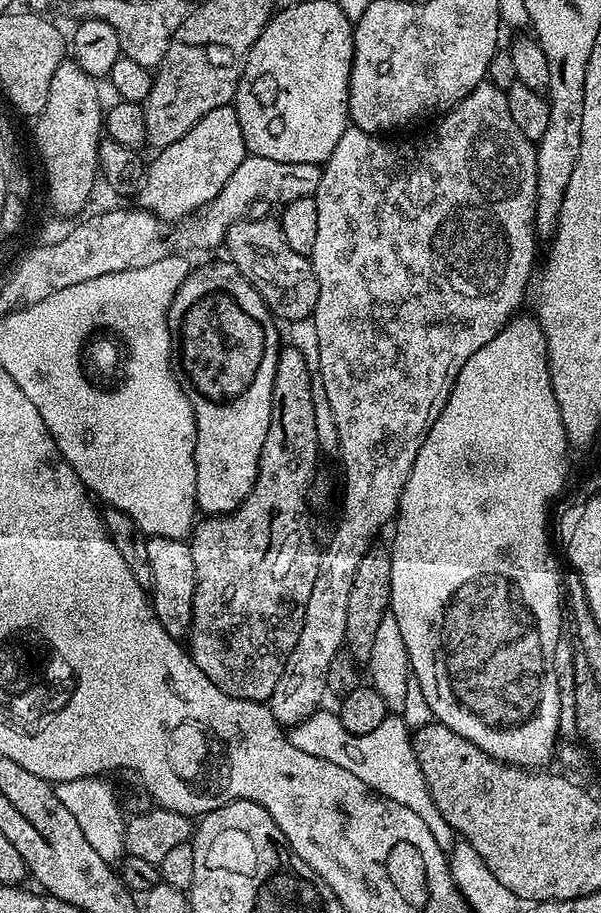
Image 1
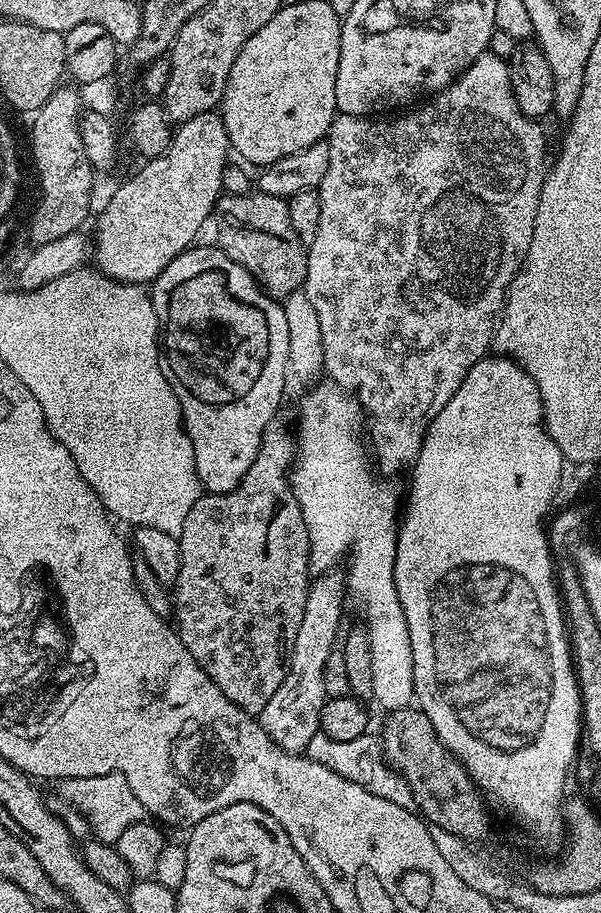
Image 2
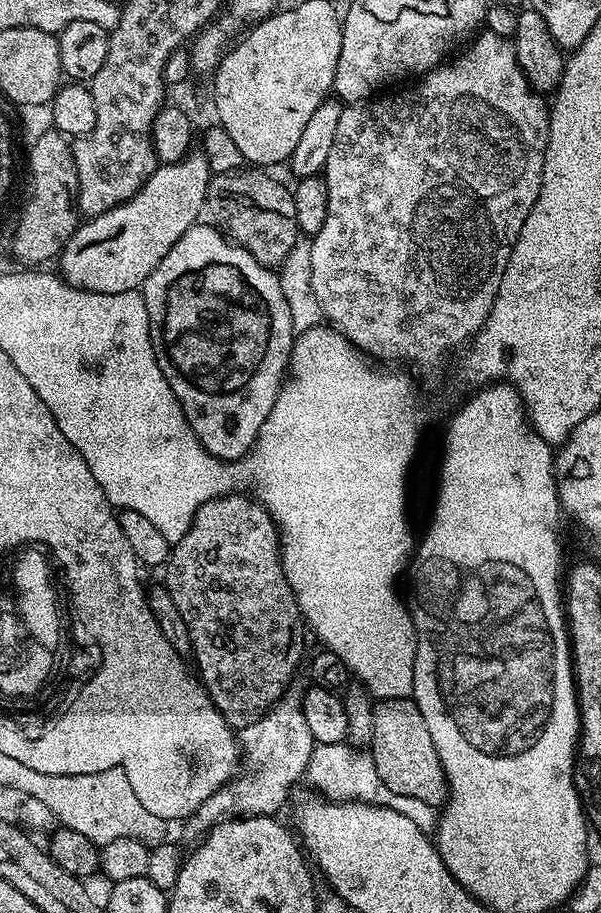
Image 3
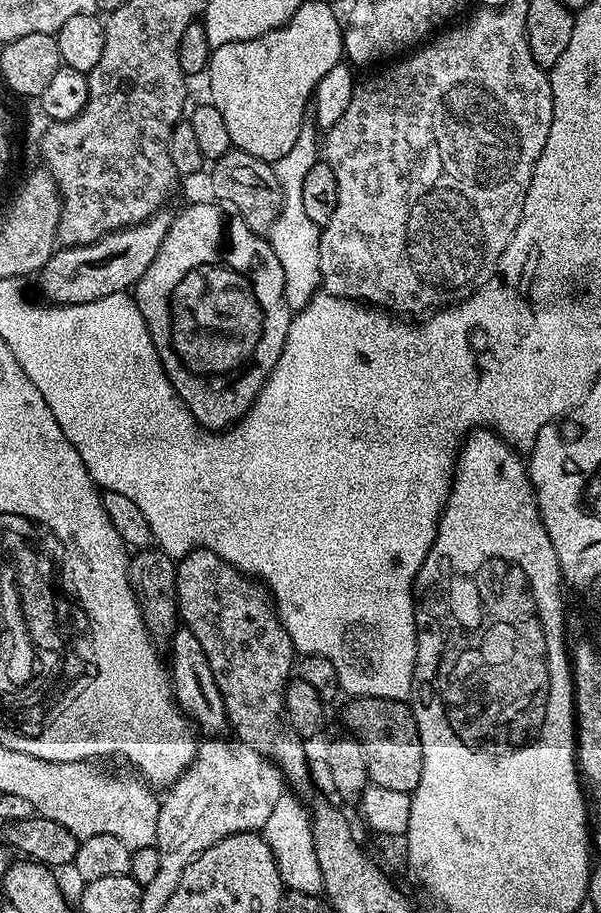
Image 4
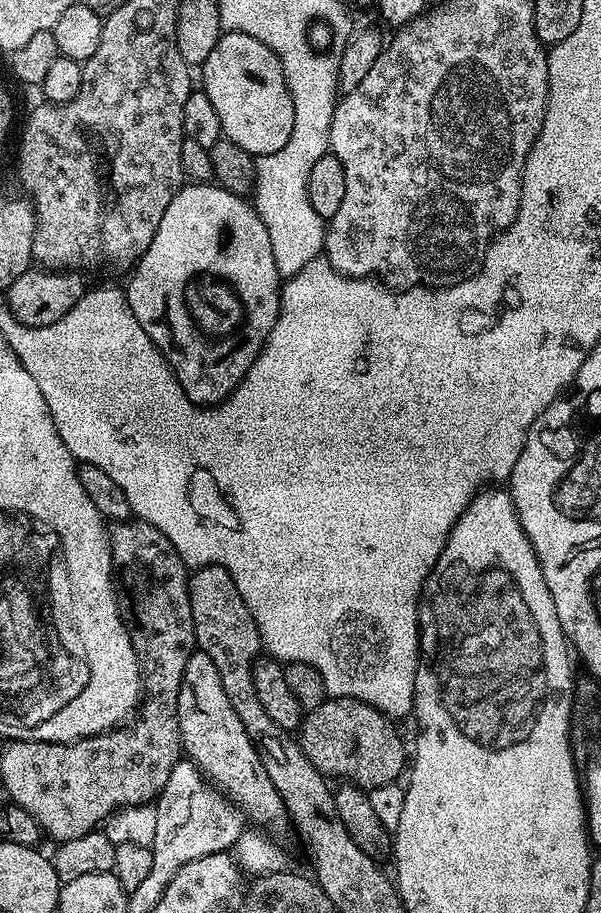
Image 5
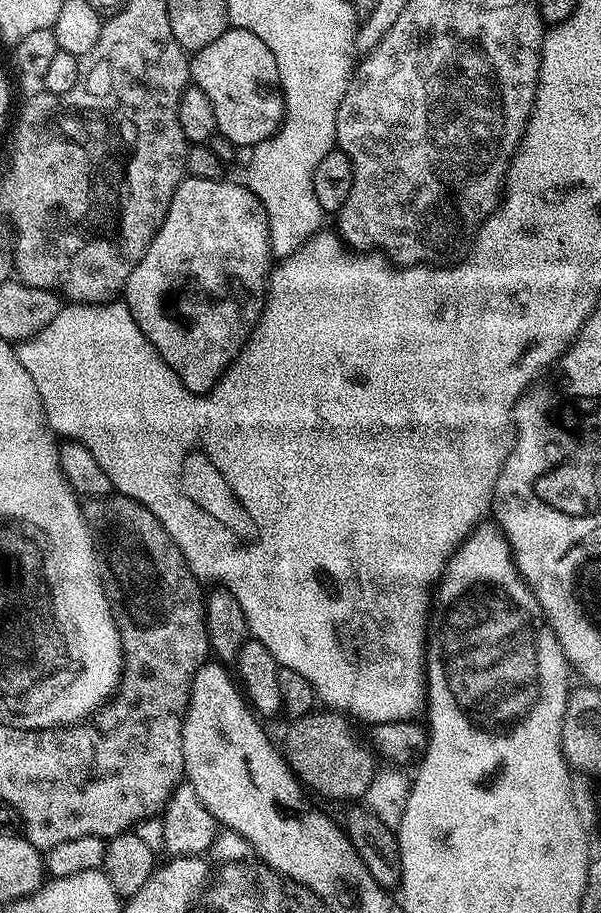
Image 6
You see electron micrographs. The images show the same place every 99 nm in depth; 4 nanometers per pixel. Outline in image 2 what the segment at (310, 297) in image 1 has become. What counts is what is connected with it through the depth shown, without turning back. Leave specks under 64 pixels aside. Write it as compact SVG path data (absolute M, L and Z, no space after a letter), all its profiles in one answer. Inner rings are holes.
M259 190L246 196L224 194L217 200L215 211L218 216L220 212L220 220L213 219L210 224L216 231L215 247L245 268L269 296L283 298L303 289L308 250L290 226L287 199Z

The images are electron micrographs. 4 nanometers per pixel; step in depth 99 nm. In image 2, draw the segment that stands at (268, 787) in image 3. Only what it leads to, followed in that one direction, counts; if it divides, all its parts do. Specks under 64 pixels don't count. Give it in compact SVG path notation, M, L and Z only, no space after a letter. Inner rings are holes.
M329 570L309 583L306 606L302 610L302 626L298 626L298 638L294 638L292 656L288 659L288 673L258 717L268 737L286 752L303 753L310 740L320 732L320 715L324 701L329 699L326 685L322 683L322 673L326 658L330 658L337 647L342 632L340 619L344 616L344 604L346 576L343 571Z

